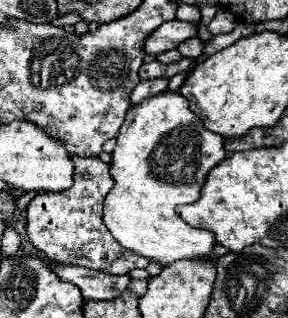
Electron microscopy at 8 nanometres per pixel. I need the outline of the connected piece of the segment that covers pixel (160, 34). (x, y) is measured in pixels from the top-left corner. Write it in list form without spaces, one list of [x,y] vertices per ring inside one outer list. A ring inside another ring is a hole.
[[[166,21],[164,25],[160,25],[148,39],[146,39],[146,53],[164,53],[170,49],[176,49],[184,39],[192,39],[194,35],[198,35],[198,23],[188,23],[188,21]]]

